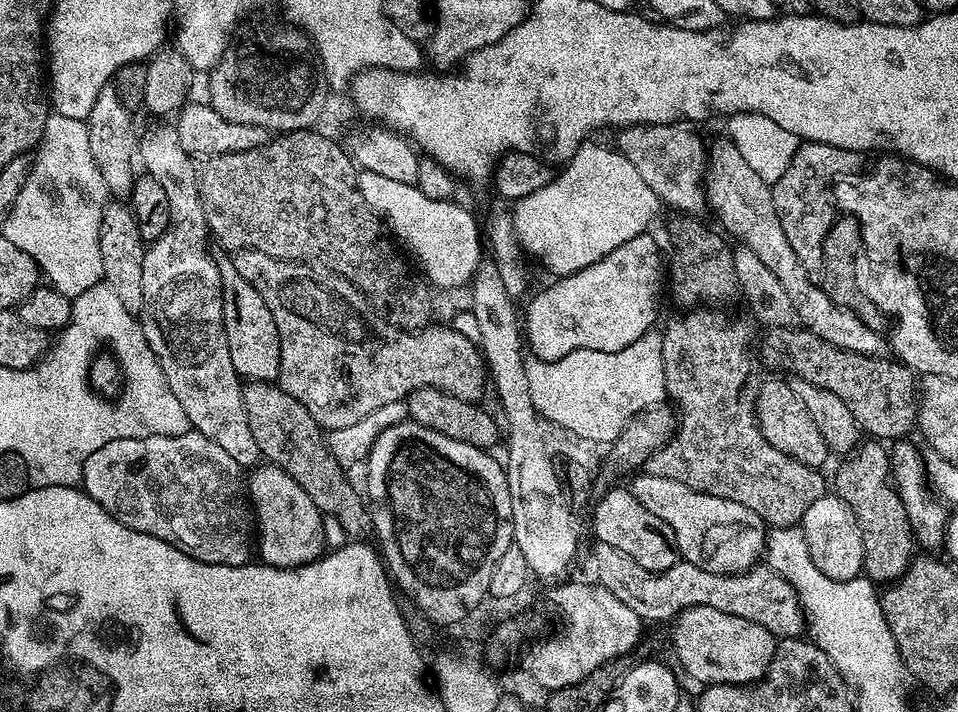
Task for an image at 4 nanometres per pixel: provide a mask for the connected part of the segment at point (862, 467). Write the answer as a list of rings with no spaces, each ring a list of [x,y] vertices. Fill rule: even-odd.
[[[875,438],[865,441],[865,444],[860,442],[855,445],[854,451],[845,459],[849,460],[837,470],[834,492],[848,503],[858,522],[864,547],[864,572],[869,580],[884,586],[899,580],[912,563],[914,529],[908,521],[906,506],[896,492],[889,449]]]

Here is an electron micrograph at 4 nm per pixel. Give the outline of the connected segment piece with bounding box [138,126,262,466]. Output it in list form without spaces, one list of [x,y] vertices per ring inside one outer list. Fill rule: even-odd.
[[[172,126],[152,128],[145,136],[143,133],[138,140],[138,156],[144,159],[143,171],[158,178],[162,190],[166,190],[166,202],[170,202],[170,226],[166,226],[166,234],[162,234],[162,238],[151,241],[145,247],[142,258],[142,298],[138,305],[141,310],[138,319],[144,329],[144,337],[162,366],[174,398],[182,402],[189,425],[210,438],[210,442],[222,446],[222,450],[226,450],[226,454],[230,454],[230,458],[241,466],[259,465],[262,455],[242,402],[242,378],[234,370],[234,362],[230,362],[230,346],[226,346],[226,326],[222,314],[224,285],[220,283],[220,264],[212,261],[208,253],[210,233],[200,201],[197,165],[192,165],[195,164],[193,157],[182,150],[182,142],[178,142],[178,134]]]

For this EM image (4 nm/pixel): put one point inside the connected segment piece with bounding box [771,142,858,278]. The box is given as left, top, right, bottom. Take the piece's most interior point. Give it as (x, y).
(802, 196)

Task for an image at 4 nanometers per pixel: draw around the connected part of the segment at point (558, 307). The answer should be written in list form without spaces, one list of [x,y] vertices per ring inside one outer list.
[[[652,234],[643,236],[635,236],[630,238],[630,242],[622,242],[622,246],[618,246],[618,250],[610,250],[610,254],[606,254],[606,258],[602,258],[598,262],[594,262],[590,266],[586,266],[586,270],[578,270],[569,276],[561,276],[553,279],[553,284],[549,288],[544,288],[532,301],[528,304],[528,316],[526,312],[526,342],[530,347],[531,353],[535,357],[542,360],[557,360],[566,354],[570,354],[578,348],[590,348],[596,351],[616,352],[618,349],[625,348],[633,344],[647,333],[655,324],[656,320],[656,304],[658,308],[658,297],[662,292],[662,278],[660,282],[660,258],[662,262],[662,244],[659,239],[652,237]]]

